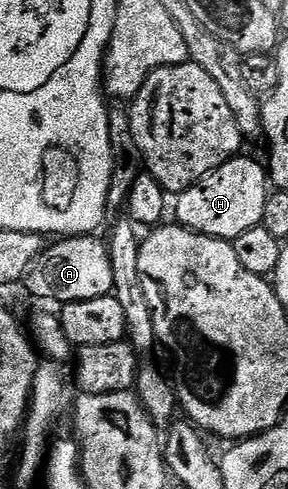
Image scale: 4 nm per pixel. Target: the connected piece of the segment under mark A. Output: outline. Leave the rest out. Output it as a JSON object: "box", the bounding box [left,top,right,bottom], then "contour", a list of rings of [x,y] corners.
{"box":[23,234,113,304],"contour":[[[93,234],[65,236],[46,245],[31,264],[28,274],[23,279],[26,286],[37,298],[46,298],[49,302],[64,304],[79,300],[108,298],[113,293],[113,273],[109,248]]]}

